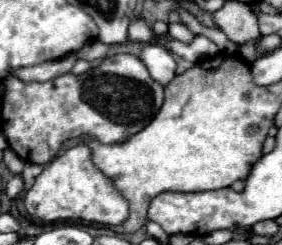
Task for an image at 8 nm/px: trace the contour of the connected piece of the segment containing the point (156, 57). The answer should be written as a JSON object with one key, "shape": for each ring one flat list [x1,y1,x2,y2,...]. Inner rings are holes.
{"shape":[[143,44,141,52,139,52,139,60,147,66,151,78,155,82,159,82,161,86,167,86,175,78,177,62,175,62,173,54,165,48,161,48,159,44]]}

